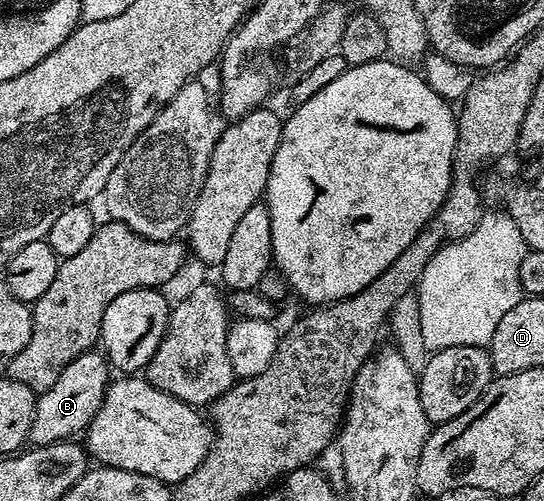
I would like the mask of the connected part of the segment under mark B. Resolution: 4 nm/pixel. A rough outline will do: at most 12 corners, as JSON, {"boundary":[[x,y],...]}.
{"boundary":[[85,351],[40,392],[29,443],[80,436],[111,382],[108,359]]}

